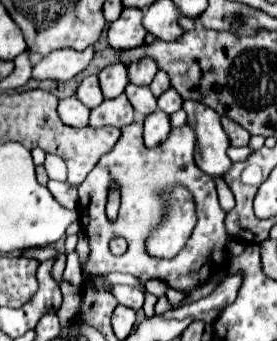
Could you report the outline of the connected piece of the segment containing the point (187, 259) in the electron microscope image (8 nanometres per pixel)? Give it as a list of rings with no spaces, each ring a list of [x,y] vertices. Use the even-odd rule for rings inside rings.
[[[137,120],[125,128],[121,128],[121,138],[113,146],[111,152],[101,156],[97,166],[91,170],[91,174],[83,180],[79,186],[79,216],[81,216],[81,228],[89,238],[89,262],[83,268],[83,272],[95,276],[97,272],[125,272],[133,274],[135,278],[141,278],[143,282],[157,278],[165,282],[169,288],[181,290],[187,298],[191,292],[205,284],[215,272],[219,272],[227,262],[227,230],[225,230],[225,212],[219,206],[215,182],[205,176],[195,164],[195,148],[197,148],[197,134],[195,130],[185,124],[181,128],[173,128],[167,146],[157,148],[145,148],[143,144],[143,122]],[[115,180],[121,186],[123,192],[123,204],[119,208],[117,220],[109,220],[105,214],[105,200],[107,200],[107,184]],[[175,186],[185,186],[195,200],[197,210],[197,224],[193,228],[193,234],[189,236],[189,242],[175,258],[153,258],[147,252],[147,238],[149,234],[161,226],[163,222],[163,196],[171,192]],[[113,238],[125,238],[129,248],[123,256],[113,256],[109,250],[109,242]]]

